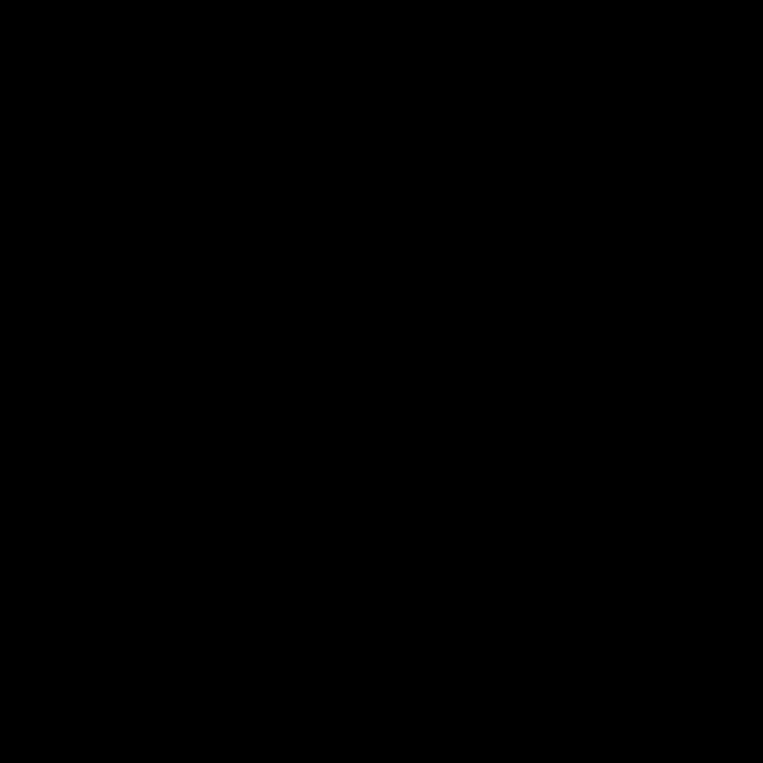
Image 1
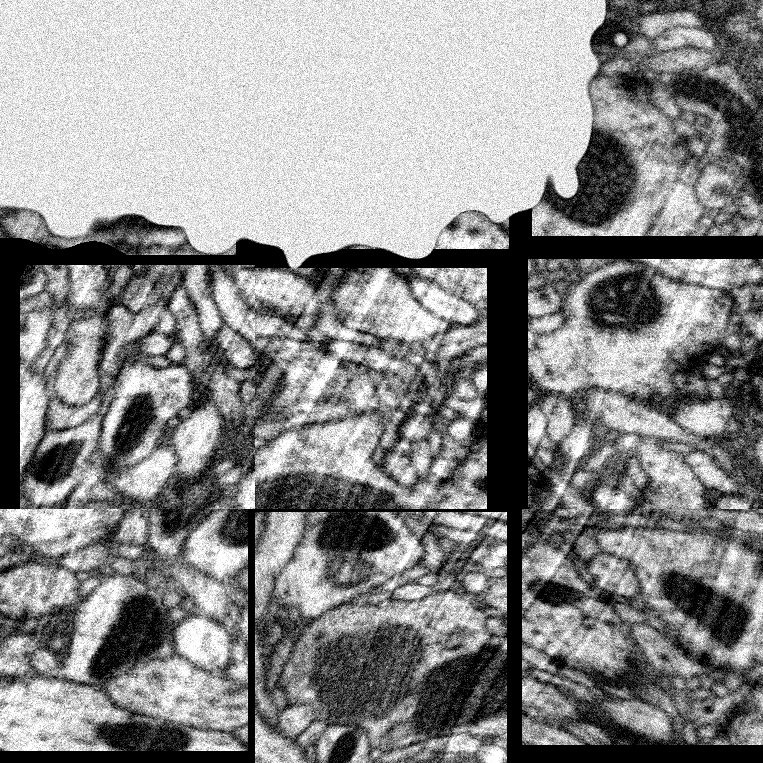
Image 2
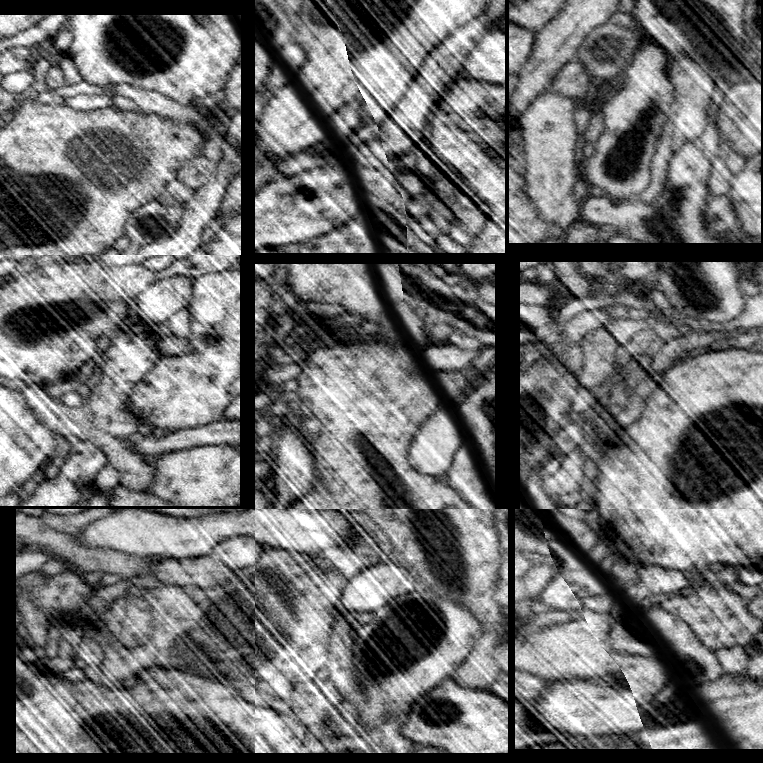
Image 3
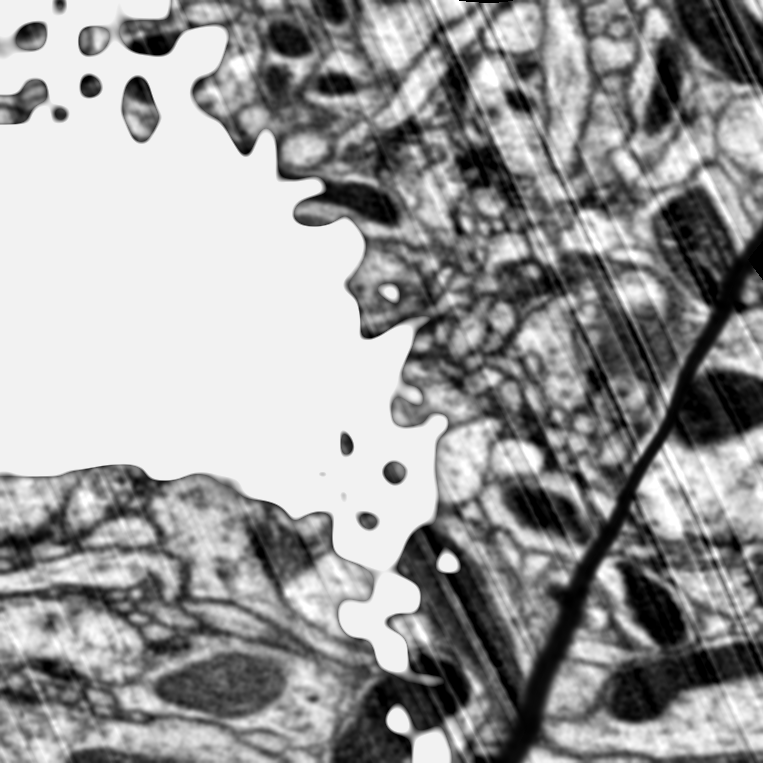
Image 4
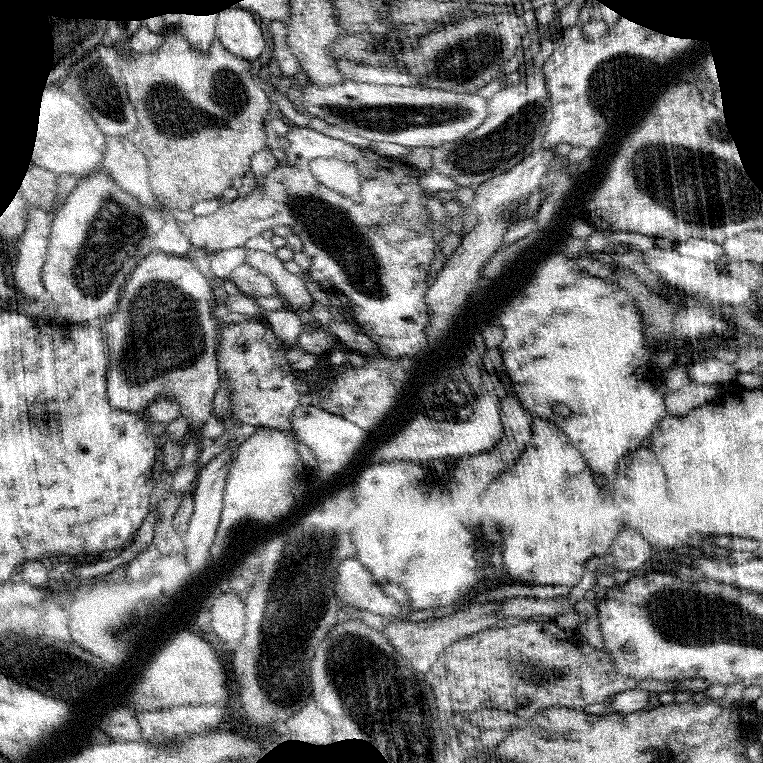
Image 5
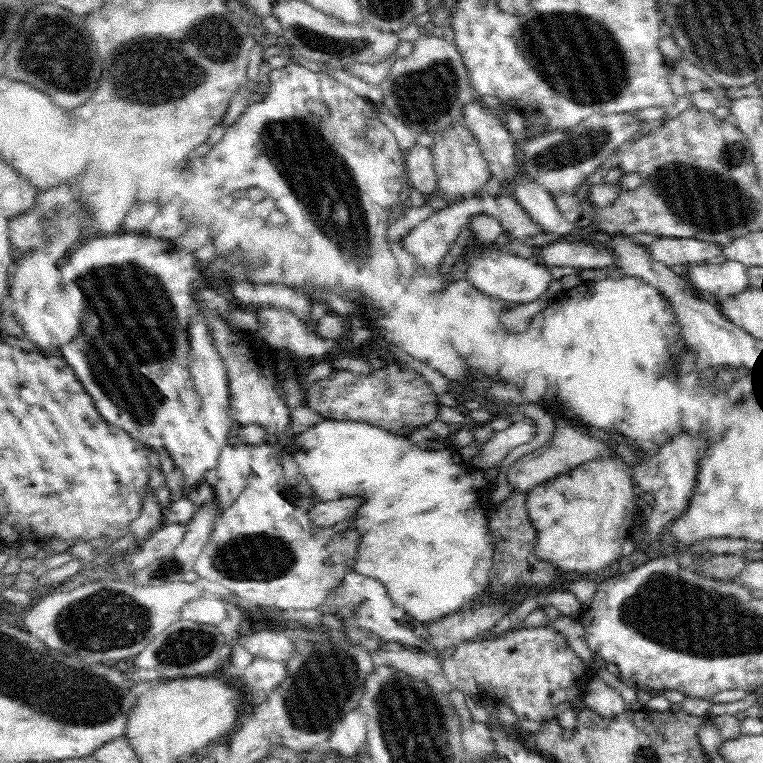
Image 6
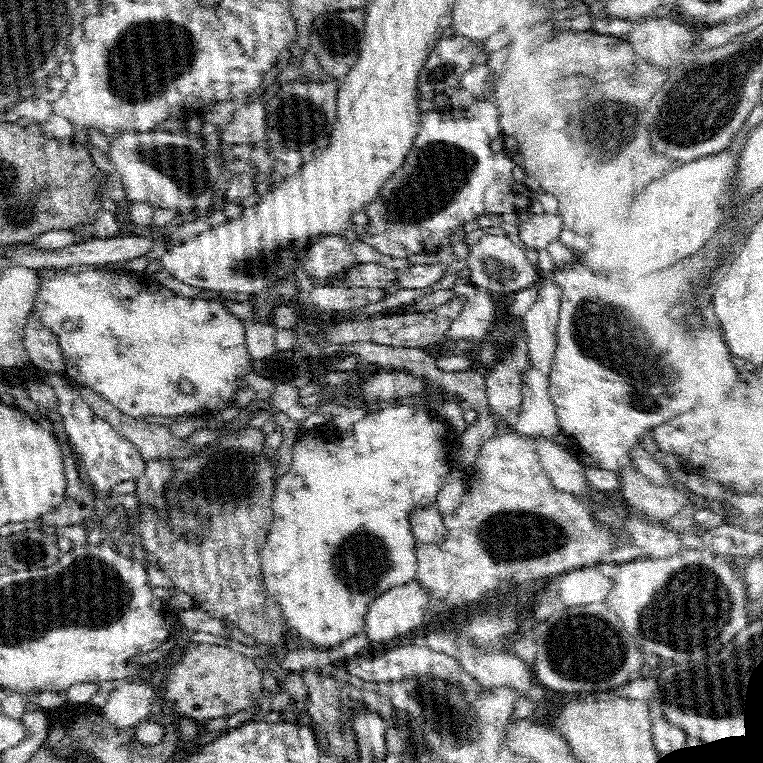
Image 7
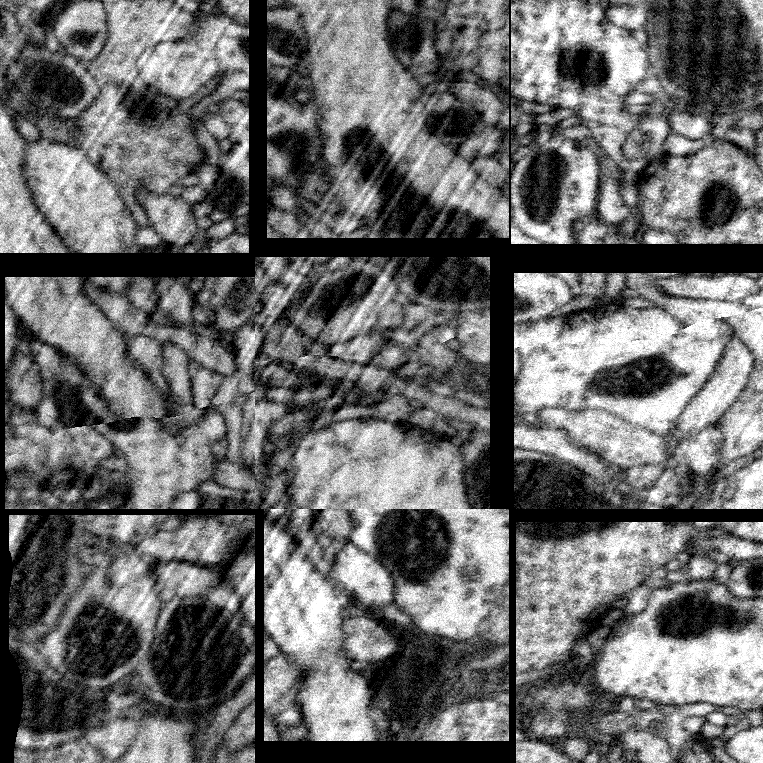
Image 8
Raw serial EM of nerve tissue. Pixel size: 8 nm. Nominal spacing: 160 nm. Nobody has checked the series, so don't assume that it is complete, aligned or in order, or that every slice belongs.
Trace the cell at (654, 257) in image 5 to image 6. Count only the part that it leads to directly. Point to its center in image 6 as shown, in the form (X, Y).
(730, 278)

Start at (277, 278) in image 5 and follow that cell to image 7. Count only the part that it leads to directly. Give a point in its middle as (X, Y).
(541, 228)

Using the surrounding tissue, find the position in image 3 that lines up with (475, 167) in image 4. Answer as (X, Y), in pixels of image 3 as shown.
(452, 192)

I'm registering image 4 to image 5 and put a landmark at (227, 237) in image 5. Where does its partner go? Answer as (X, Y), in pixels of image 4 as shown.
(555, 237)

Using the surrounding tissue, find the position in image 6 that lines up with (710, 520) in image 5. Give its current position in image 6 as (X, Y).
(721, 529)

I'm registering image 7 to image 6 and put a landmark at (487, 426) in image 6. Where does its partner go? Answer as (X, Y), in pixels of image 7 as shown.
(275, 427)

